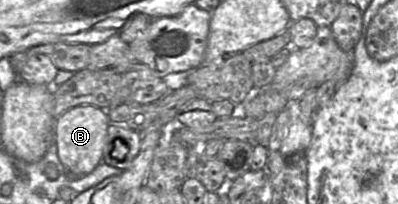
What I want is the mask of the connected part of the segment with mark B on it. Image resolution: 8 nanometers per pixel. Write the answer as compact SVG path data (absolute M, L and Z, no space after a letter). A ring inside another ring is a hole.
M93 105L73 107L56 118L54 123L54 140L61 163L77 177L91 173L102 161L102 153L111 124L106 113Z

